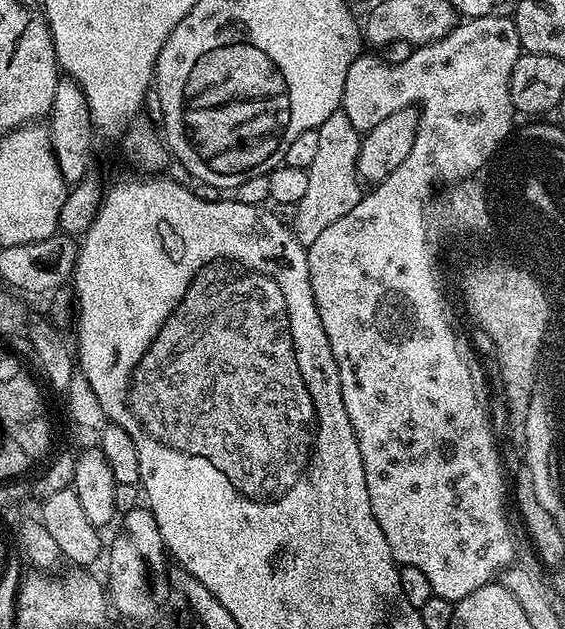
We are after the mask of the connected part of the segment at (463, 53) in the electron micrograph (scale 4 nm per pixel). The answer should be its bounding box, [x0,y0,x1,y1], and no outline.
[306,16,516,604]

